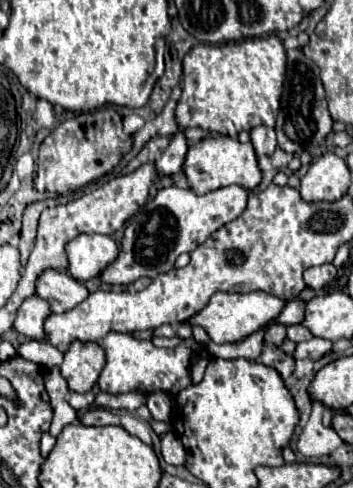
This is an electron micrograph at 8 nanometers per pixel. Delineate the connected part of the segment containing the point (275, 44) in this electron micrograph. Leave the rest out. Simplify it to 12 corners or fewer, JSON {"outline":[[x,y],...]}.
{"outline":[[278,36],[184,56],[178,132],[158,174],[184,164],[186,128],[237,138],[274,126]]}

